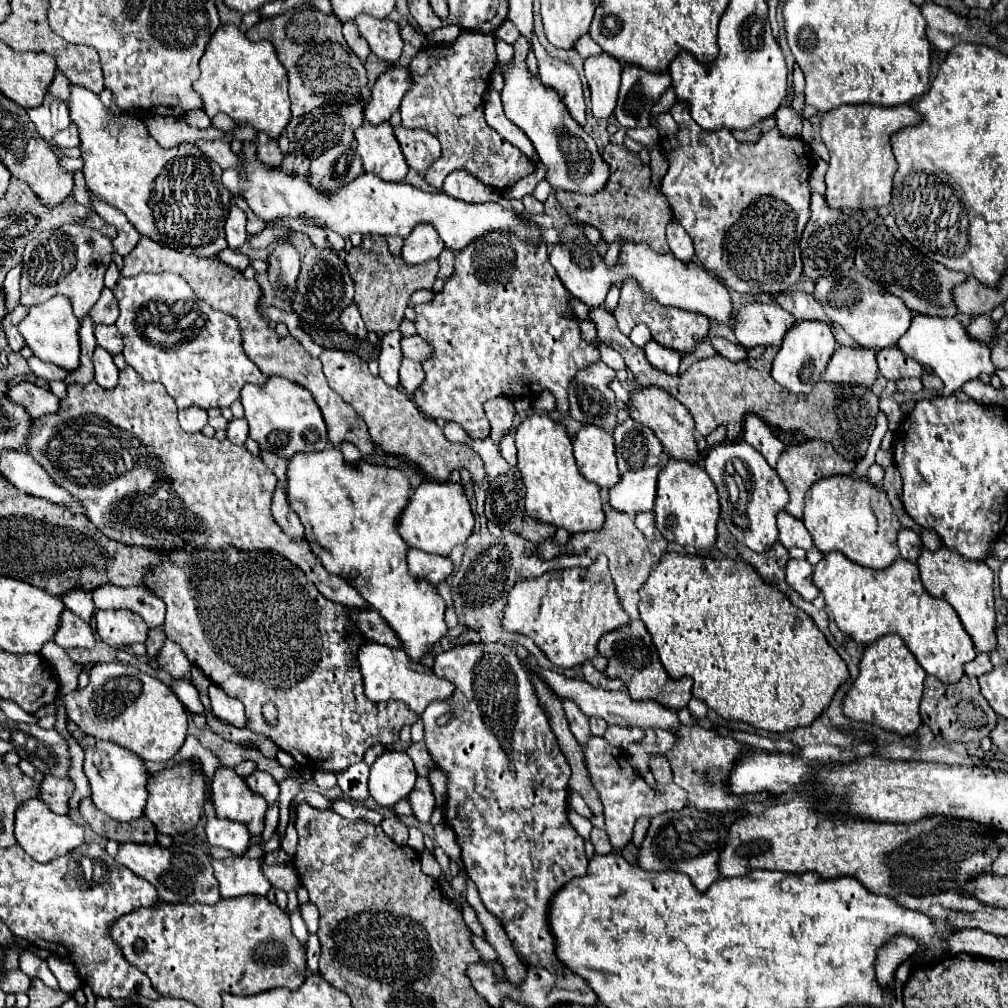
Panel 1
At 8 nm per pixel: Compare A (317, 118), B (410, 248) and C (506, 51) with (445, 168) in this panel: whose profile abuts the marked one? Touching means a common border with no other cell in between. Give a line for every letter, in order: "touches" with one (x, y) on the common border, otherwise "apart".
A: apart
B: apart
C: touches (497, 52)

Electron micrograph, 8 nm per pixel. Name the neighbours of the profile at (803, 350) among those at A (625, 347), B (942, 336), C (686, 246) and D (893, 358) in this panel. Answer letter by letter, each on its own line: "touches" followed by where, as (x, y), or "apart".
A: touches (786, 388)
B: apart
C: apart
D: apart

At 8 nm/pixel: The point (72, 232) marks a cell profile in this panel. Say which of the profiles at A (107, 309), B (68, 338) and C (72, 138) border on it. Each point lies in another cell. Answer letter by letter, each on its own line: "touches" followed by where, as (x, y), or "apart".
A: touches (97, 300)
B: touches (66, 298)
C: apart

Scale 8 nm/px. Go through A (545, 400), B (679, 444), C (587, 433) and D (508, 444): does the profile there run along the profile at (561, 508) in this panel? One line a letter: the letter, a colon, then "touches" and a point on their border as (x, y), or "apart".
A: touches (539, 412)
B: apart
C: touches (578, 469)
D: touches (516, 453)

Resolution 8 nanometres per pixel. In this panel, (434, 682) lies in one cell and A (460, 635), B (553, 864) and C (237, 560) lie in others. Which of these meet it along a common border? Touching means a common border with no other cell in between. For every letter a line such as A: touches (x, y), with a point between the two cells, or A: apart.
A: apart
B: touches (440, 699)
C: touches (373, 700)

